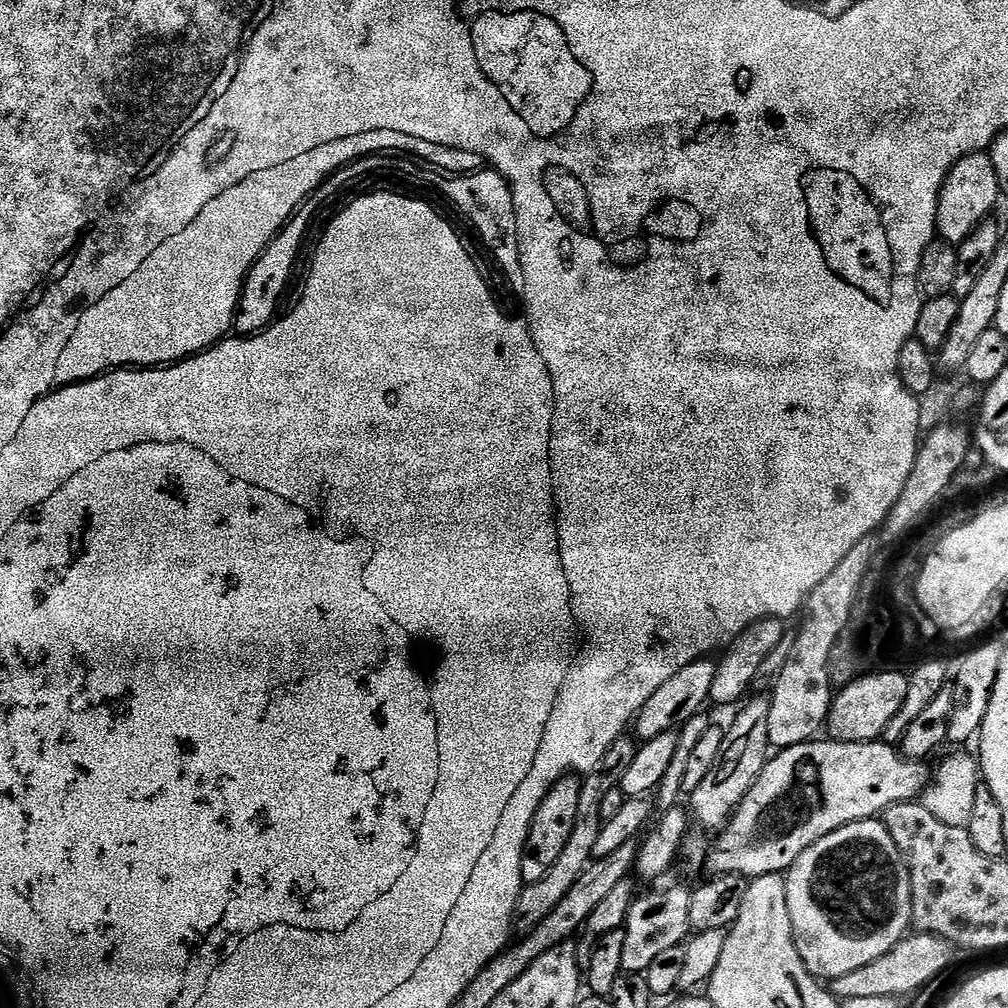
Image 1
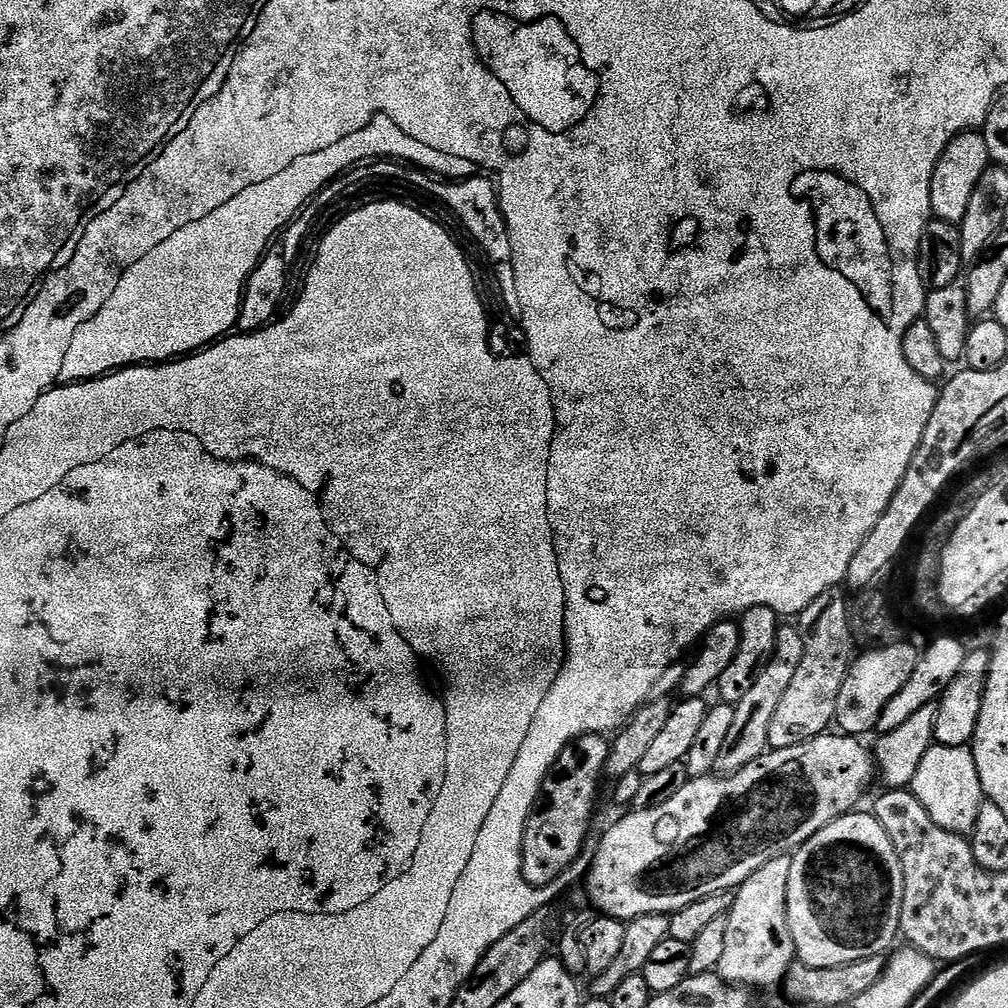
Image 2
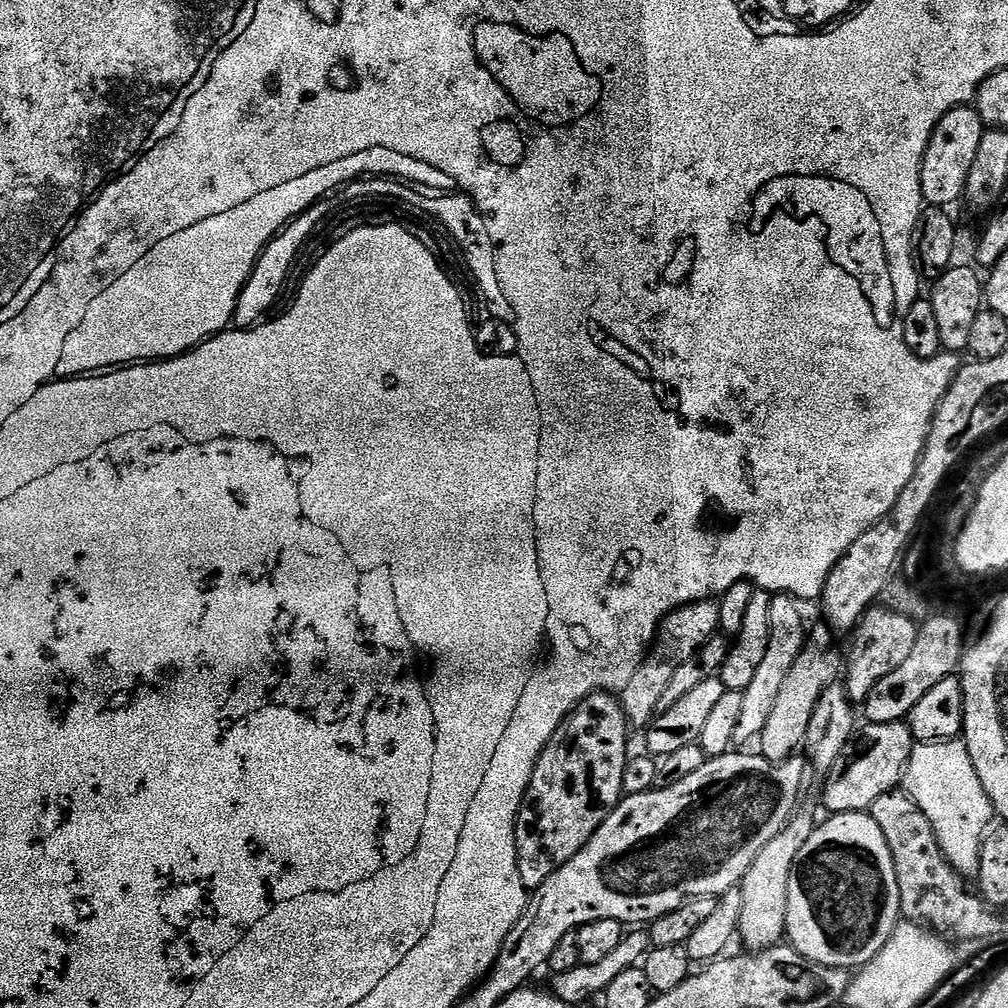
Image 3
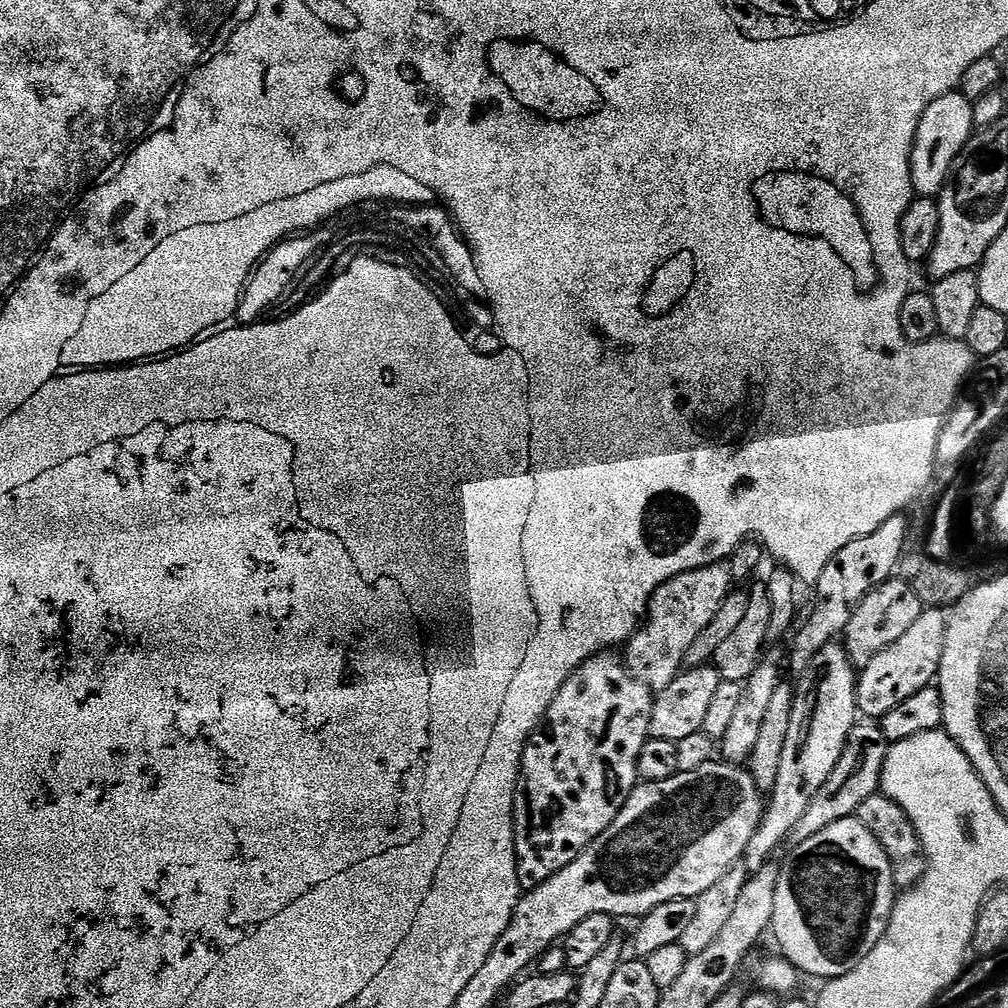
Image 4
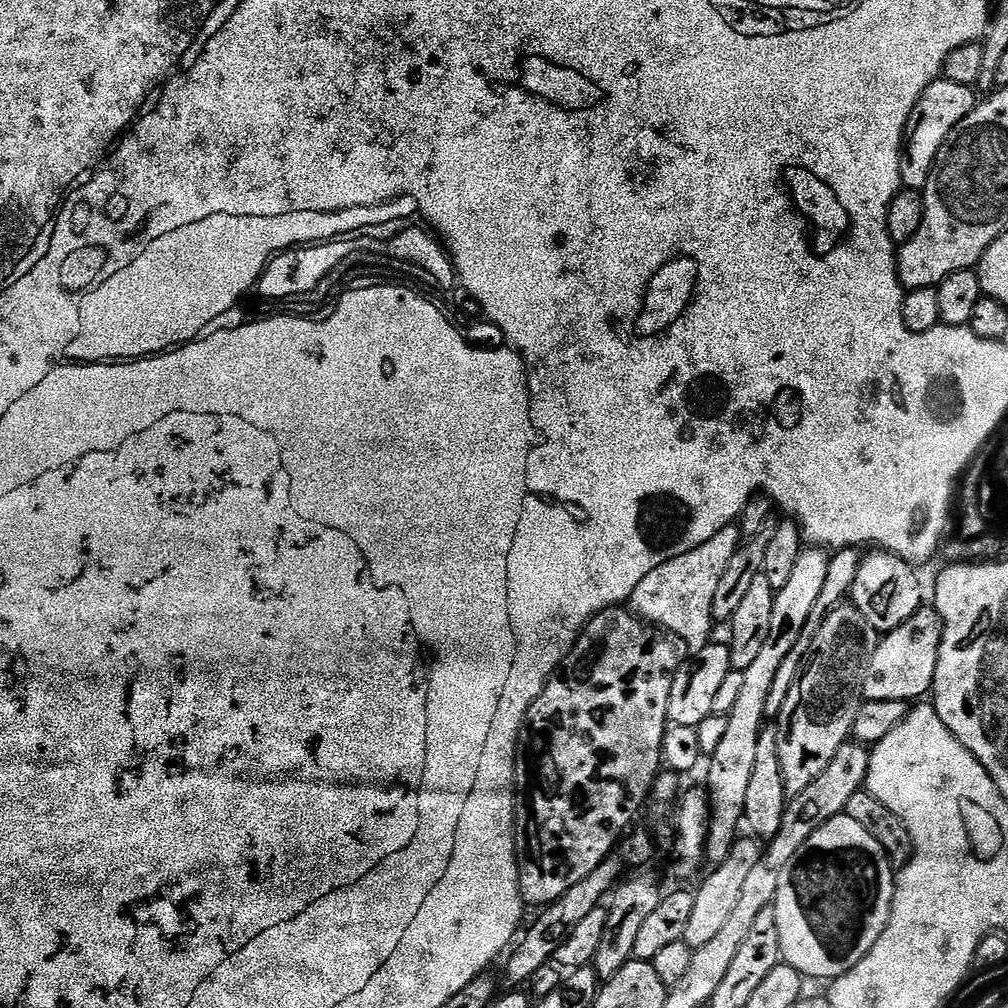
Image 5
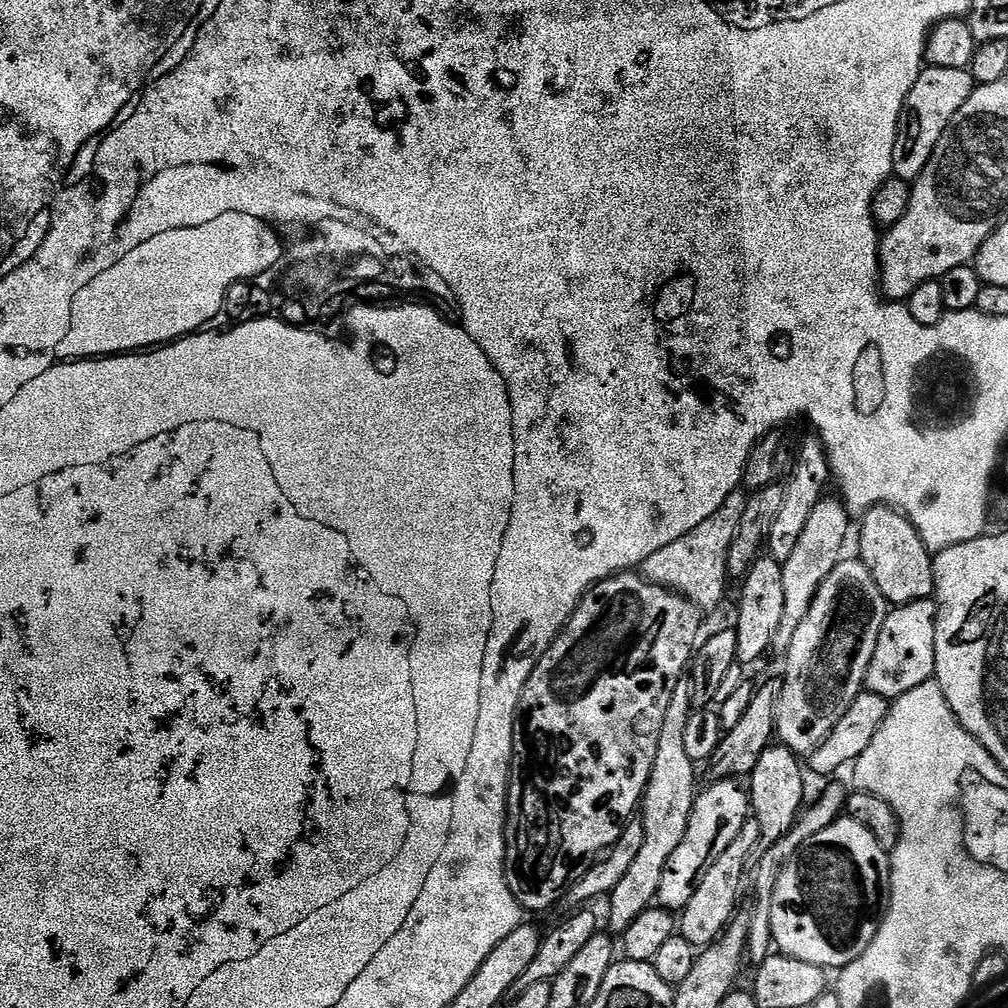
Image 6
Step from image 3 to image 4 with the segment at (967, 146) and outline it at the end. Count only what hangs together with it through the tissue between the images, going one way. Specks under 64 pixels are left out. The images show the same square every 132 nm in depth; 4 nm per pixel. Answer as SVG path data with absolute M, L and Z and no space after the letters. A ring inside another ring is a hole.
M959 90L942 94L942 98L926 108L926 114L920 119L916 131L910 161L910 179L917 197L939 197L948 184L956 161L960 159L968 140L974 135L975 128L973 101Z

